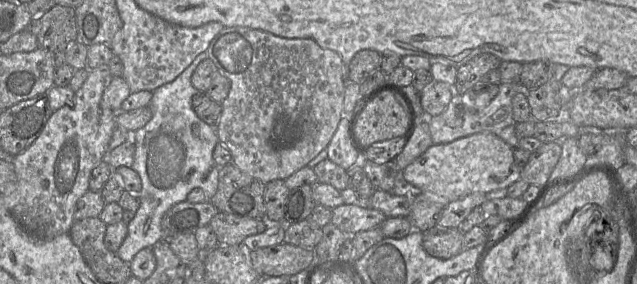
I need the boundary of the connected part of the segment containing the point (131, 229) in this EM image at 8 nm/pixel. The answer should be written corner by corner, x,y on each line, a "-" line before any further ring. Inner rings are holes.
207,52
200,53
175,80
152,91
152,100
148,106
152,117
131,135
135,145
131,169
139,175
142,185
140,206
134,218
127,223
126,238
116,252
128,264
141,249
152,248
164,238
162,218
172,206
187,200
187,195
194,188
201,188
207,201
217,191
220,167
214,163
213,150
219,142
218,135
214,127
199,119
191,103
192,97
198,93
191,84
191,76
205,59
208,59
-
176,116
185,119
184,129
172,129
171,121

